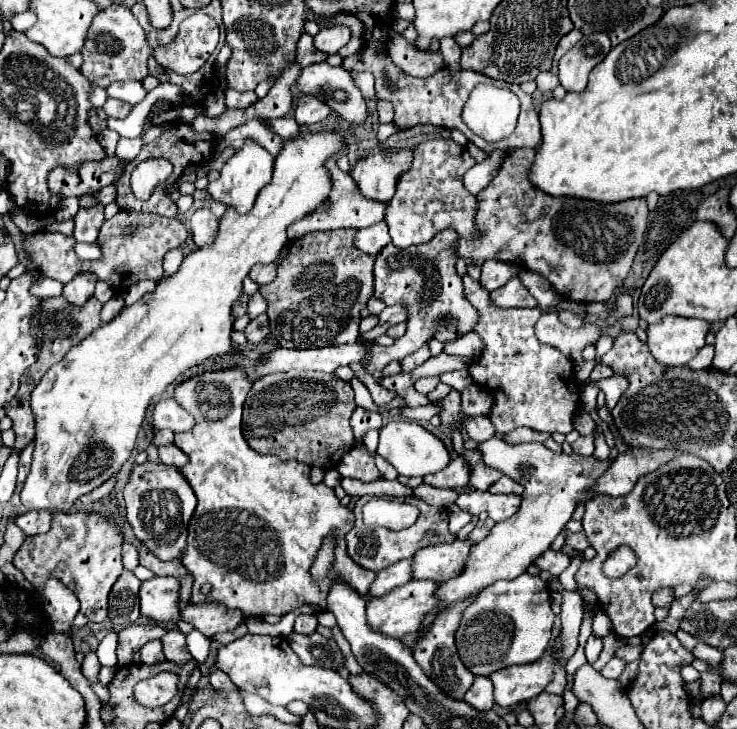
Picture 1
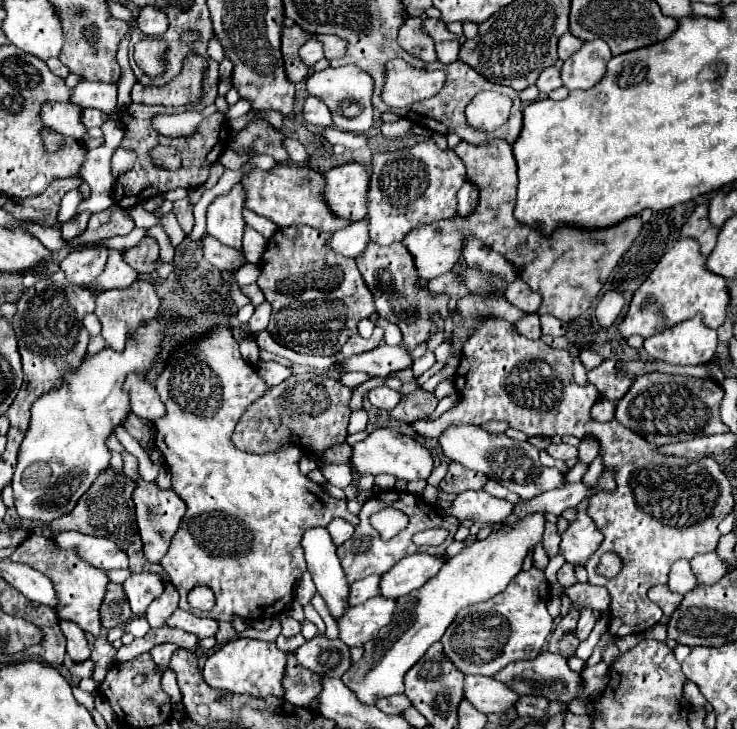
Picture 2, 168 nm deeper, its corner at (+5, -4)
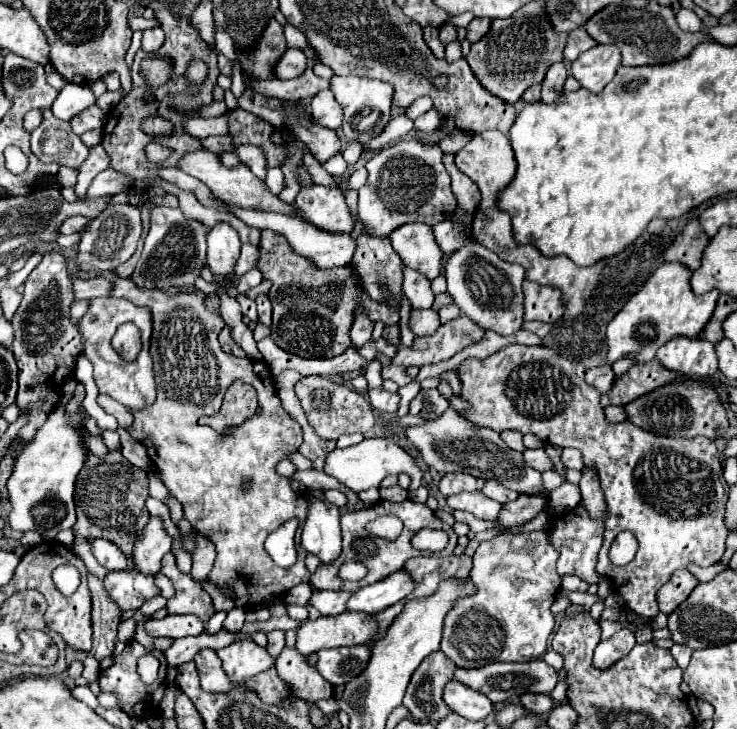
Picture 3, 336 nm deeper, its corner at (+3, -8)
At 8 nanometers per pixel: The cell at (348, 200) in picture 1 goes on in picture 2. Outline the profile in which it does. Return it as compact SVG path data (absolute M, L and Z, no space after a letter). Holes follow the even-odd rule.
M277 164L273 170L265 172L261 168L251 168L239 182L245 190L247 208L257 212L259 216L269 218L279 228L283 226L311 226L317 230L339 230L339 226L347 226L349 222L343 222L329 214L327 206L323 206L323 198L319 198L319 190L323 188L323 176L319 172L313 172L309 168L293 166L293 164Z

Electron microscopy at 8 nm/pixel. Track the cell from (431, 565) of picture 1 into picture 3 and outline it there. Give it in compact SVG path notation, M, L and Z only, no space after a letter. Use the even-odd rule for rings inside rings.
M399 570L397 574L391 574L389 578L383 578L373 586L357 590L353 598L347 602L347 610L361 610L373 614L377 610L385 610L397 604L411 592L413 592L413 578L409 578L409 574Z

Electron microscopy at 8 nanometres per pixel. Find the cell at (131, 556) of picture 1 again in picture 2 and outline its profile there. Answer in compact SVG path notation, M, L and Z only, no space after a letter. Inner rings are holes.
M63 532L63 534L57 534L53 540L65 550L75 550L81 560L101 570L129 568L127 554L123 554L123 550L119 550L119 546L109 538L87 536L79 532Z

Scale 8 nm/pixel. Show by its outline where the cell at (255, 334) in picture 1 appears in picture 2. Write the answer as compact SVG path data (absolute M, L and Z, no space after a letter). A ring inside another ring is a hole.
M269 302L259 304L259 306L255 308L251 320L249 320L251 332L261 332L261 330L265 330L267 324L269 324L269 316L271 316L271 304L269 304Z

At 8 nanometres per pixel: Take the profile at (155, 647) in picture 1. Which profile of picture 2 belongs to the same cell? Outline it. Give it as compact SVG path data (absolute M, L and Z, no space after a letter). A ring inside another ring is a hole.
M159 644L151 650L151 656L159 666L169 666L169 660L175 650L177 650L177 644Z

